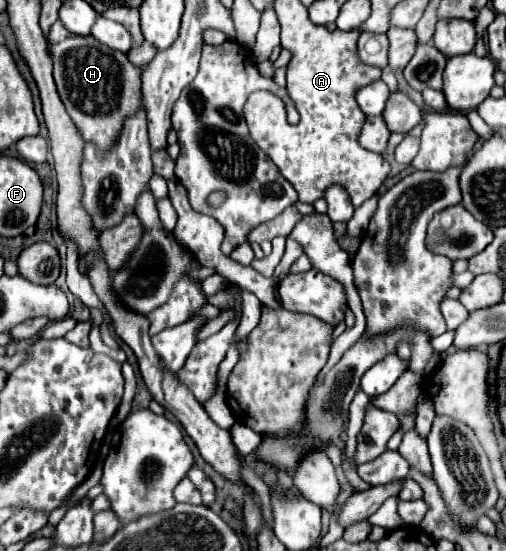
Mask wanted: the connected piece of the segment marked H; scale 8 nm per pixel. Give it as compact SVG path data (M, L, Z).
M59 21L51 25L47 41L51 43L57 93L67 113L71 115L85 141L95 141L99 145L99 151L105 153L115 143L115 137L119 135L119 127L123 127L125 117L135 113L135 109L139 107L141 69L137 69L125 53L109 49L93 37L73 35L63 29Z

